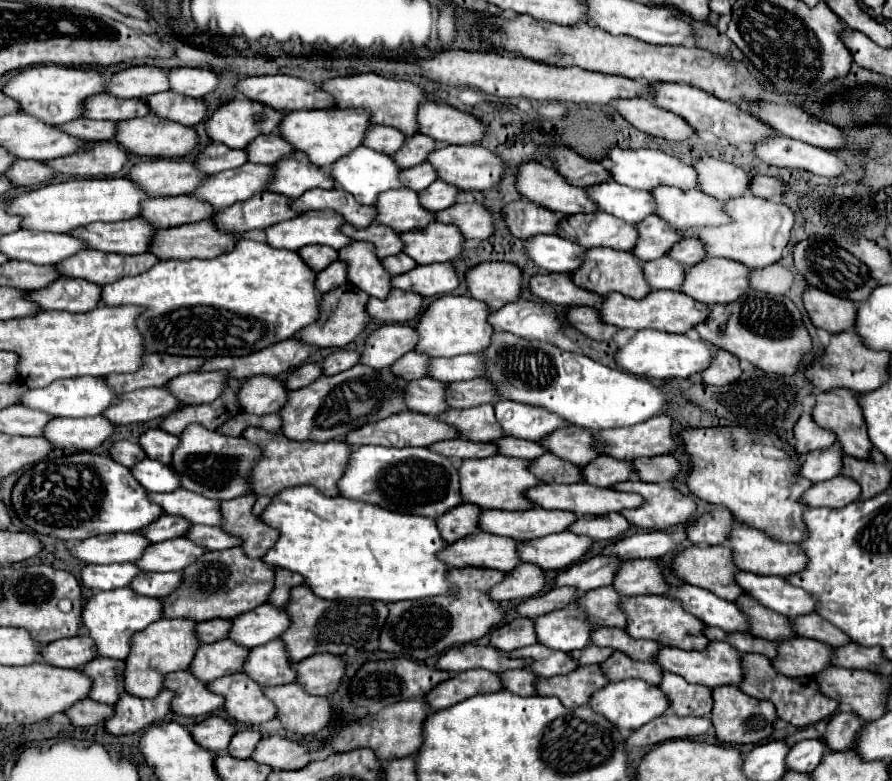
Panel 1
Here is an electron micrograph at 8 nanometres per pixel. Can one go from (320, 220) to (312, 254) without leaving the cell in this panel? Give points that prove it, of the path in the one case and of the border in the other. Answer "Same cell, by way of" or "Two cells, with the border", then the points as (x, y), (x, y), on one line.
Two cells, with the border (298, 251), (299, 249), (301, 249), (301, 247), (305, 247), (305, 245), (316, 244), (328, 245), (329, 247), (333, 247), (333, 249), (338, 250)

